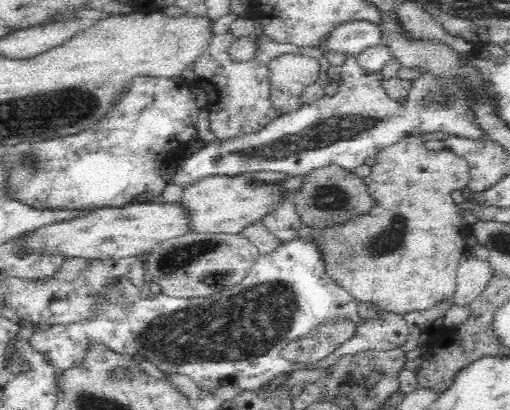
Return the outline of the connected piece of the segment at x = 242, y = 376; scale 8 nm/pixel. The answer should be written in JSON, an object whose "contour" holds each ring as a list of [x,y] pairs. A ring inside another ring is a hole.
{"contour":[[[296,238],[284,240],[274,250],[260,254],[256,264],[240,284],[225,287],[206,297],[191,299],[174,298],[164,293],[141,299],[138,292],[128,280],[123,283],[126,293],[116,298],[115,305],[106,308],[98,317],[91,321],[75,322],[67,325],[51,325],[43,330],[36,331],[28,338],[28,346],[42,354],[44,360],[54,368],[54,372],[62,373],[64,370],[80,366],[86,353],[94,345],[102,345],[105,349],[129,355],[140,354],[155,364],[163,373],[179,372],[194,379],[203,390],[217,389],[228,384],[235,385],[237,389],[257,388],[269,382],[270,379],[295,370],[324,369],[334,364],[340,356],[356,354],[360,351],[387,351],[402,346],[408,338],[408,327],[403,315],[379,314],[374,319],[363,320],[358,312],[359,302],[350,294],[335,286],[324,275],[324,267],[312,243],[306,243]],[[334,316],[347,316],[358,325],[358,332],[354,338],[339,346],[332,354],[321,361],[308,364],[292,362],[282,358],[282,348],[292,340],[304,338],[310,328],[320,322],[332,320]]]}

